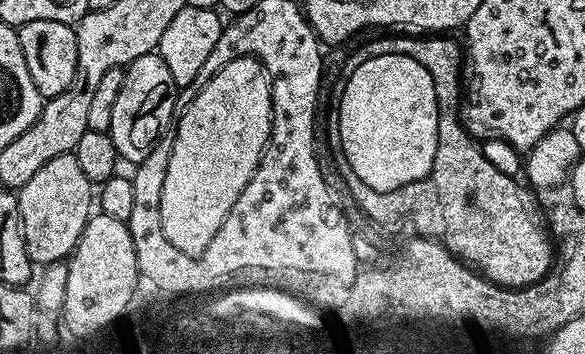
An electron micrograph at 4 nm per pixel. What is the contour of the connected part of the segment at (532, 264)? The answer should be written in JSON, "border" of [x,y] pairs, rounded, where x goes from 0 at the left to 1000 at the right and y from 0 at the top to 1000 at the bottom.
{"border":[[[667,96],[667,124],[646,116],[639,158],[691,153],[738,209],[749,291],[738,506],[757,605],[762,698],[853,814],[899,819],[925,805],[944,754],[944,689],[928,613],[920,613],[908,534],[891,531],[868,489],[856,486],[791,356],[786,285],[793,271],[793,136],[769,107],[762,96]]]}

